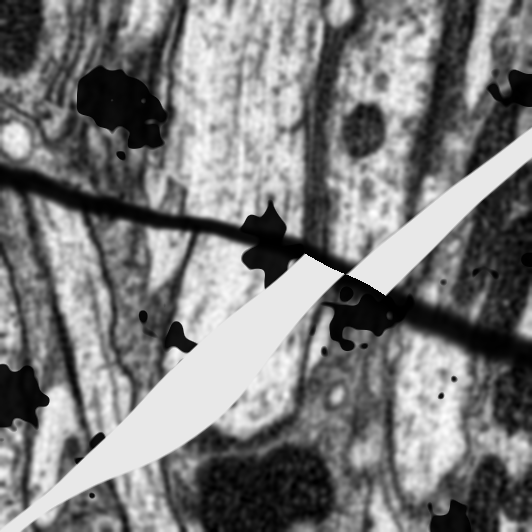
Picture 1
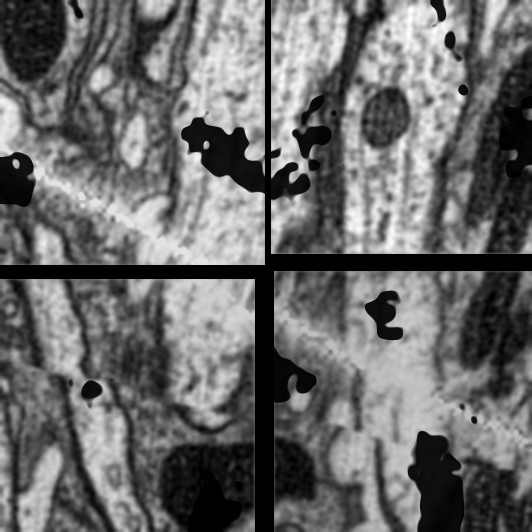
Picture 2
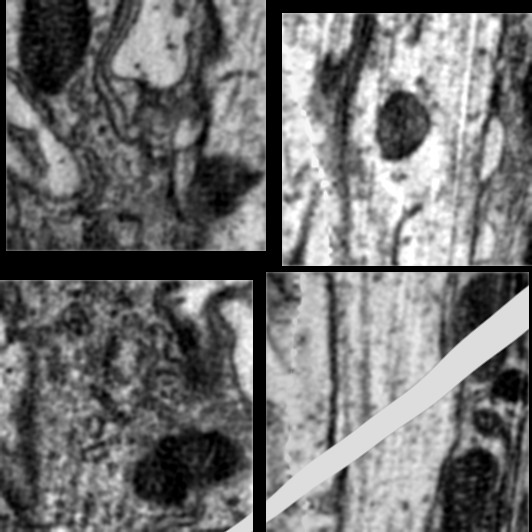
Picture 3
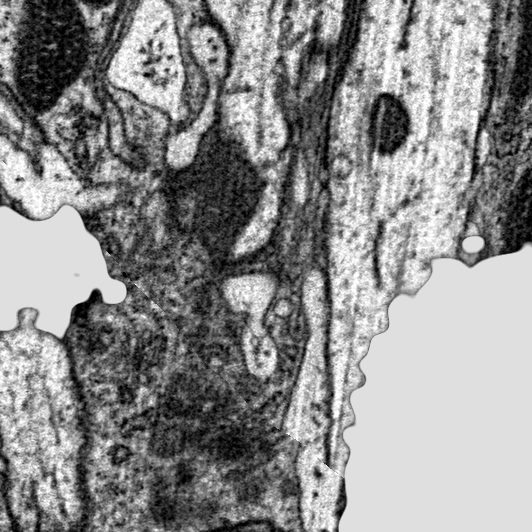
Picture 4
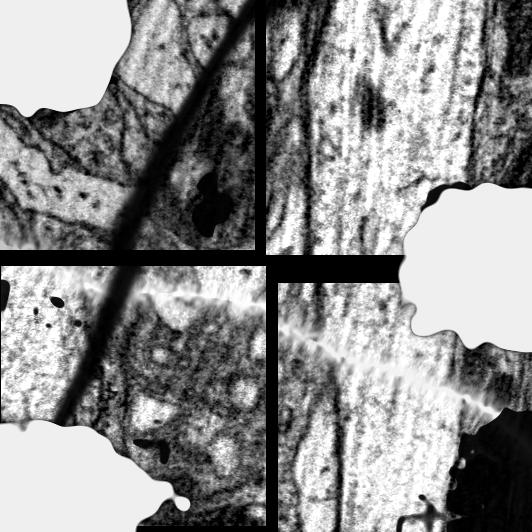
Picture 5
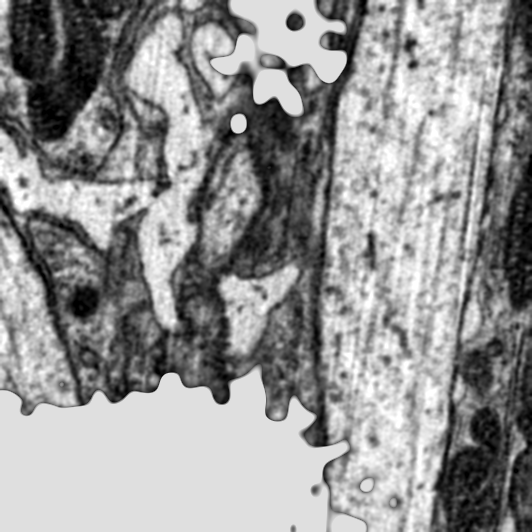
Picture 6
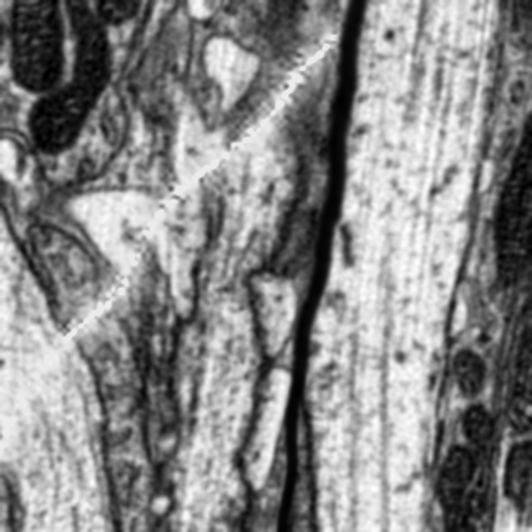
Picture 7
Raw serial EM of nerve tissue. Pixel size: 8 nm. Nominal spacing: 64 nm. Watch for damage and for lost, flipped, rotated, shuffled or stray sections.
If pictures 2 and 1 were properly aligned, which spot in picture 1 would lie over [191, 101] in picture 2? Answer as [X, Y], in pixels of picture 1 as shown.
[184, 109]

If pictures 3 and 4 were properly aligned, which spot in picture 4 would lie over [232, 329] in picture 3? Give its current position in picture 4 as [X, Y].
[244, 308]

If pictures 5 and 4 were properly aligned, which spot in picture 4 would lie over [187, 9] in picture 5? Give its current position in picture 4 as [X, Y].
[182, 11]

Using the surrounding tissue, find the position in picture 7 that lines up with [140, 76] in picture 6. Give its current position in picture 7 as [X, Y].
[147, 84]

